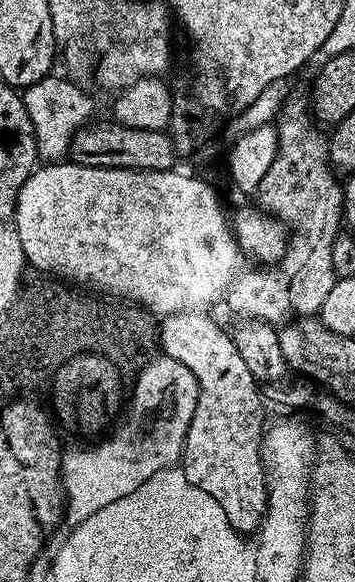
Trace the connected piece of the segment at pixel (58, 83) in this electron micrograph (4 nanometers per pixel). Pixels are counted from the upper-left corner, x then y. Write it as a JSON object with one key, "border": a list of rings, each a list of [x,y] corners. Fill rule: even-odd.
{"border":[[[48,75],[40,79],[35,85],[26,88],[22,96],[36,133],[38,156],[49,163],[64,158],[72,146],[74,136],[94,118],[93,101],[82,92],[84,90],[68,78],[55,76]]]}

